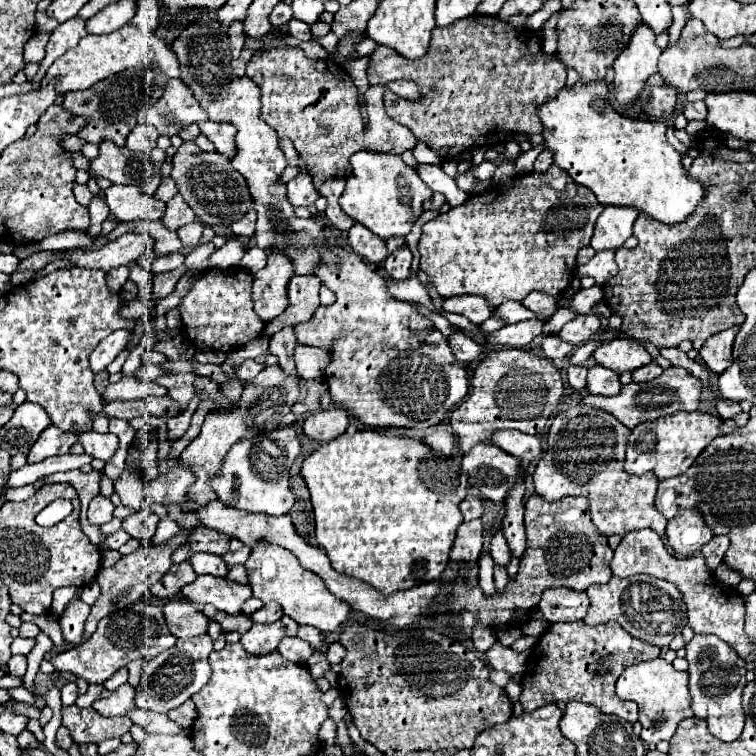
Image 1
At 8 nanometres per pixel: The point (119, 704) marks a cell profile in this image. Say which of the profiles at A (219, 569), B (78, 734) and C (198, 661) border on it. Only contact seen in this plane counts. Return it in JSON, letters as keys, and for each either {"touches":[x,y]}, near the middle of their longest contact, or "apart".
{"A":"apart","B":{"touches":[107,716]},"C":{"touches":[134,697]}}

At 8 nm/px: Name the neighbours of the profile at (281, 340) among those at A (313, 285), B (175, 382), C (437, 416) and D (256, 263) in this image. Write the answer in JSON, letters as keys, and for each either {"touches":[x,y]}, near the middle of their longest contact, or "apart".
{"A":{"touches":[281,329]},"B":"apart","C":{"touches":[294,334]},"D":"apart"}

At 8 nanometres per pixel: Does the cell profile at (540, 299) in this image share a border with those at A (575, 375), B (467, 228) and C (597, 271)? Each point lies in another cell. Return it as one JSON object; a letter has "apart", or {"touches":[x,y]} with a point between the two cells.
{"A":"apart","B":{"touches":[540,291]},"C":"apart"}

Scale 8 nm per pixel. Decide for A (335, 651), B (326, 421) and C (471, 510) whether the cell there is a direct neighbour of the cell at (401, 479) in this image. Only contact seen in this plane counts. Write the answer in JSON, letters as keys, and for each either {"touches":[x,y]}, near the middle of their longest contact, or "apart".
{"A":"apart","B":{"touches":[332,439]},"C":{"touches":[459,508]}}

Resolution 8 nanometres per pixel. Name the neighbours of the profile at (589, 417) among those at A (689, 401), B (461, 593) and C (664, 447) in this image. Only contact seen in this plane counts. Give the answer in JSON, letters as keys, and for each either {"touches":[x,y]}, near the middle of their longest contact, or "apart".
{"A":{"touches":[606,411]},"B":{"touches":[576,496]},"C":{"touches":[624,459]}}

